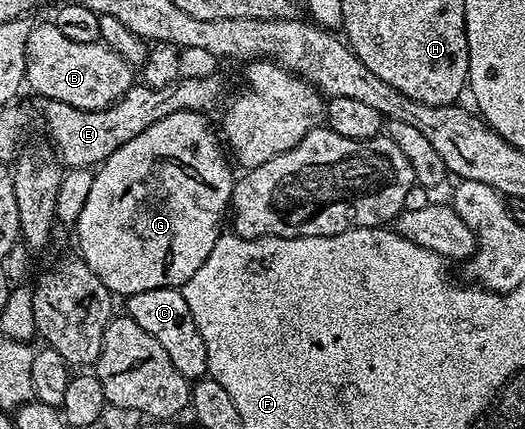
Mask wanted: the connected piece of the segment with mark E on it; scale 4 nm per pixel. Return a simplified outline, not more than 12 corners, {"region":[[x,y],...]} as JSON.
{"region":[[220,75],[137,82],[103,109],[41,105],[66,169],[96,169],[147,126],[210,110]]}

